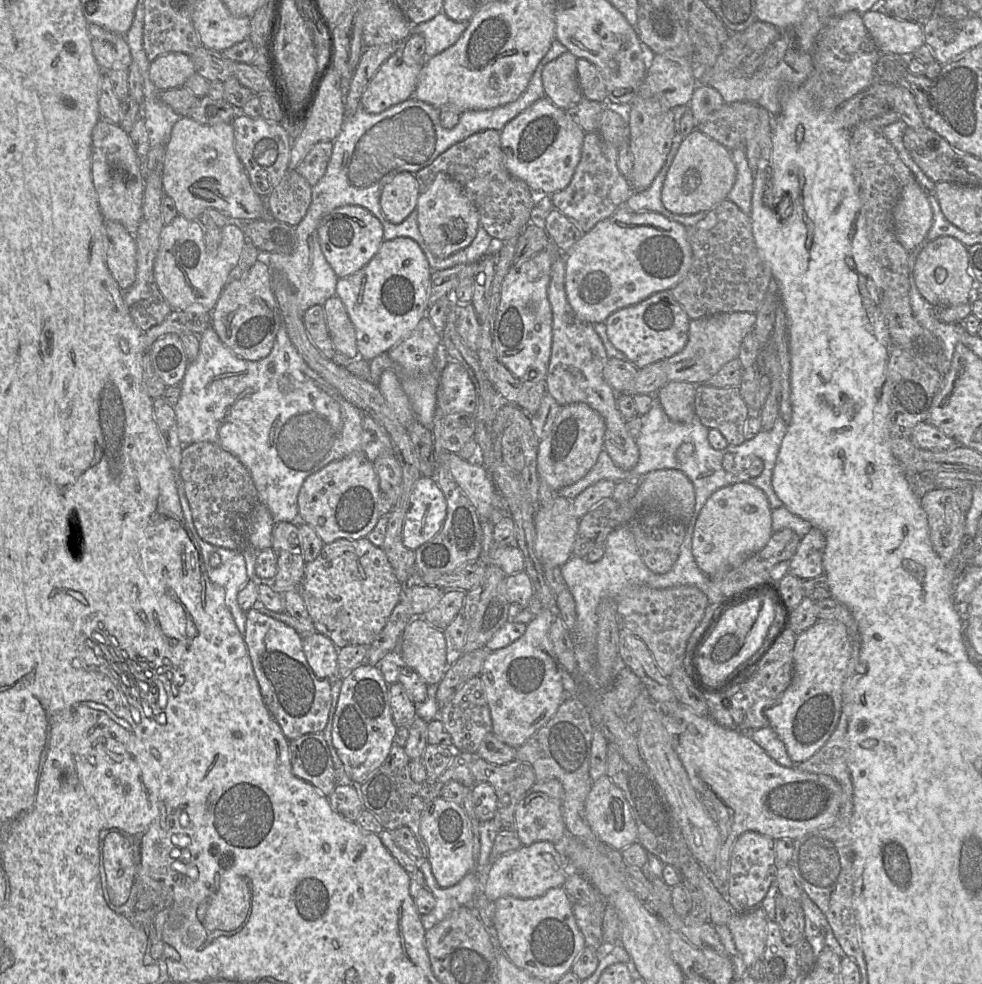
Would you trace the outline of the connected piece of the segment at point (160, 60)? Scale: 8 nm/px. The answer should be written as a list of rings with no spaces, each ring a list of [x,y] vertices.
[[[170,52],[151,61],[149,78],[159,90],[165,90],[183,86],[195,72],[189,55]]]

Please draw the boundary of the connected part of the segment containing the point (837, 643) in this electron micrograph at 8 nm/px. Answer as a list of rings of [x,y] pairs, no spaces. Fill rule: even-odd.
[[[818,620],[806,631],[797,634],[793,651],[793,678],[779,701],[765,710],[770,727],[784,743],[794,764],[813,756],[831,737],[842,713],[843,684],[851,658],[851,638],[847,626],[836,620]]]

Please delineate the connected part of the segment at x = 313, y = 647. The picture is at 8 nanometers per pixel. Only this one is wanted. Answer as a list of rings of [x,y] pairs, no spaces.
[[[314,632],[303,638],[303,651],[313,673],[331,683],[340,678],[338,671],[338,648],[325,635]]]

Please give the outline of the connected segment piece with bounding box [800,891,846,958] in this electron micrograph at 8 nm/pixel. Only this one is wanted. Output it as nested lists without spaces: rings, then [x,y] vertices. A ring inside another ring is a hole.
[[[804,891],[800,905],[805,919],[804,939],[812,946],[814,955],[818,957],[822,952],[832,951],[841,958],[846,957],[825,915]]]

